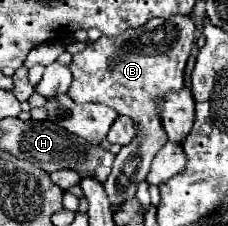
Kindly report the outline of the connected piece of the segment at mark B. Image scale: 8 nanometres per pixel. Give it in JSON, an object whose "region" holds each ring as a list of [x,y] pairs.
{"region":[[[170,16],[170,18],[150,18],[144,26],[130,28],[116,38],[102,36],[94,44],[86,46],[86,50],[82,50],[80,54],[74,54],[74,60],[70,64],[72,76],[74,76],[72,86],[68,90],[70,98],[74,98],[74,102],[78,102],[78,104],[82,104],[82,102],[102,102],[102,104],[114,108],[118,114],[124,114],[124,116],[132,118],[134,128],[136,128],[134,140],[128,146],[122,146],[122,150],[118,152],[118,156],[114,160],[112,174],[104,182],[104,188],[108,192],[108,198],[110,198],[112,206],[118,206],[118,204],[122,204],[124,200],[128,200],[136,194],[136,184],[146,178],[146,174],[150,170],[150,162],[156,156],[158,148],[162,148],[168,142],[158,106],[166,98],[166,92],[178,92],[178,90],[184,88],[184,68],[186,68],[186,60],[190,56],[192,44],[194,44],[194,22],[192,22],[192,18],[190,16]]]}

